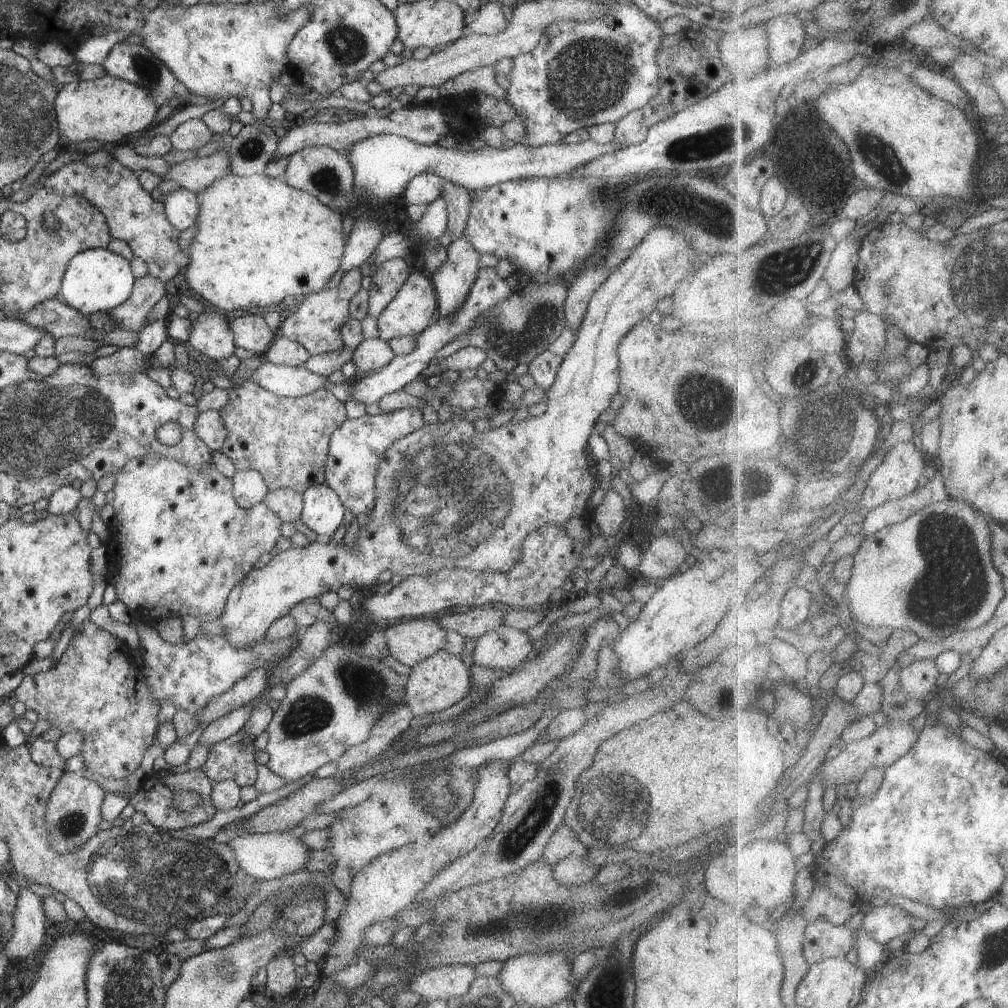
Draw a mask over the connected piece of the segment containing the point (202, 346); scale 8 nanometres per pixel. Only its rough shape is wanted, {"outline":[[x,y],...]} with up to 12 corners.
{"outline":[[194,314],[187,342],[219,362],[235,349],[225,315]]}

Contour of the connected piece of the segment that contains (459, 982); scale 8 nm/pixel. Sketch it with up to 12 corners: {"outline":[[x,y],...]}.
{"outline":[[444,965],[412,977],[426,1002],[464,996],[474,967]]}

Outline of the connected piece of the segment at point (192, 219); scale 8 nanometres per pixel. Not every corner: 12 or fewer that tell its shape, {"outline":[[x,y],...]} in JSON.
{"outline":[[180,188],[163,196],[179,230],[199,221],[199,194]]}

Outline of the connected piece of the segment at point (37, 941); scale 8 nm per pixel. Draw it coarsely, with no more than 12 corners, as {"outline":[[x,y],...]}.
{"outline":[[16,889],[9,960],[42,956],[46,917],[42,898]]}

